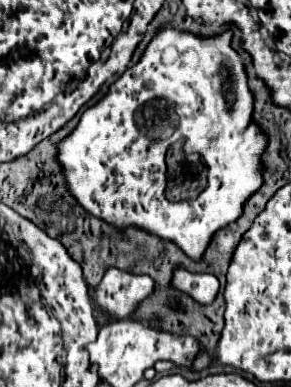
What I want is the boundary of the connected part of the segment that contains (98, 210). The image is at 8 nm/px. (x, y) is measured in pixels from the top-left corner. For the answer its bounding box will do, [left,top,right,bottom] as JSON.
[58,27,266,259]

